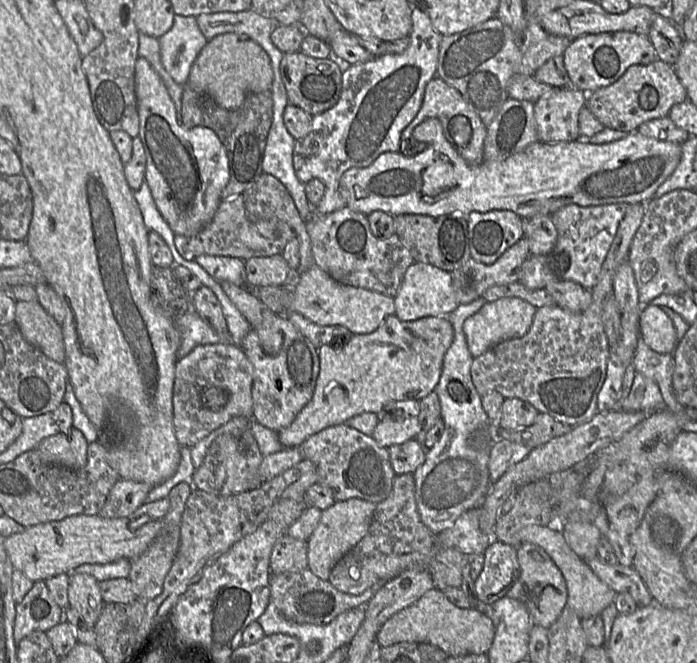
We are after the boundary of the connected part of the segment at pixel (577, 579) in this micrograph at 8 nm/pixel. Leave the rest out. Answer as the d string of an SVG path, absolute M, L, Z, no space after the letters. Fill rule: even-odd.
M531 525L520 530L520 539L522 543L530 542L540 546L551 557L566 582L568 592L566 605L581 619L601 615L601 612L613 602L617 593L602 582L589 565L569 547L560 529Z

